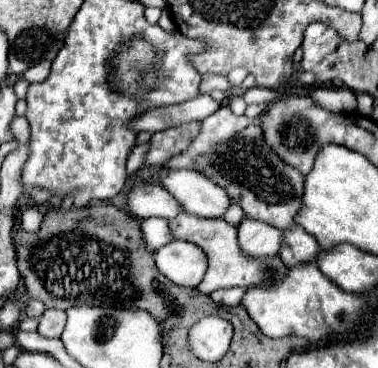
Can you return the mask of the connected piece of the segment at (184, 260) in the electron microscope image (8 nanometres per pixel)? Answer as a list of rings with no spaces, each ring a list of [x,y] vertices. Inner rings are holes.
[[[171,241],[155,253],[157,269],[177,285],[197,287],[207,271],[207,255],[189,241]]]

